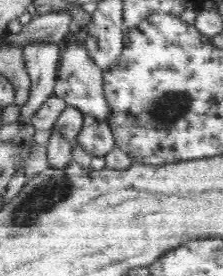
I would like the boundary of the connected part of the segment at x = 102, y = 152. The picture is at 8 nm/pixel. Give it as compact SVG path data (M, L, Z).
M83 115L83 127L74 142L80 143L93 156L105 156L116 146L109 123L91 115Z

